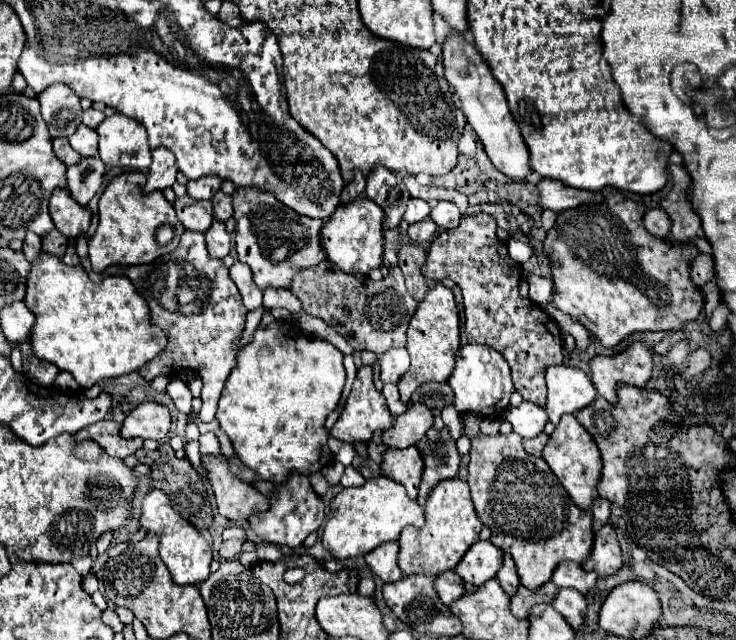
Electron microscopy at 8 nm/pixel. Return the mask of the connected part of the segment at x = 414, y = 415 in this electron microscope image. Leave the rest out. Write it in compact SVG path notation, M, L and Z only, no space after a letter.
M411 404L407 412L395 418L393 426L383 432L383 442L389 448L407 448L425 438L433 426L433 412L425 404Z

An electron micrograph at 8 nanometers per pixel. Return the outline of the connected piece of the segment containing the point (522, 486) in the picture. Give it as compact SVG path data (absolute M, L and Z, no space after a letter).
M497 434L497 436L483 436L477 438L477 442L471 442L469 452L469 488L473 496L473 504L477 510L477 516L483 524L491 528L491 542L501 548L503 552L509 552L515 560L521 584L529 590L539 590L545 582L551 580L553 570L559 562L577 562L589 558L593 548L593 514L587 510L581 510L575 506L575 502L569 498L567 490L561 486L557 476L551 472L547 462L543 458L533 458L525 452L519 434Z

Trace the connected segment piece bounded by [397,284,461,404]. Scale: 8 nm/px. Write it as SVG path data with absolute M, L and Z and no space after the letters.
M437 284L431 288L425 296L425 300L419 304L415 316L411 318L409 330L407 330L407 352L411 354L411 366L407 374L399 380L399 396L401 402L407 404L411 394L425 382L445 382L449 380L453 368L455 368L455 354L459 350L459 312L455 306L453 292L445 288L443 284Z

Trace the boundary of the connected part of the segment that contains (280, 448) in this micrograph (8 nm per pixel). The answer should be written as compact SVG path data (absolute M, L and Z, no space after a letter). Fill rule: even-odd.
M273 322L271 328L257 328L253 342L237 354L237 364L231 370L217 406L221 430L229 436L239 460L251 468L261 480L285 484L291 472L309 476L327 466L333 456L327 448L325 420L337 408L345 386L343 354L325 340L303 334L293 324Z

